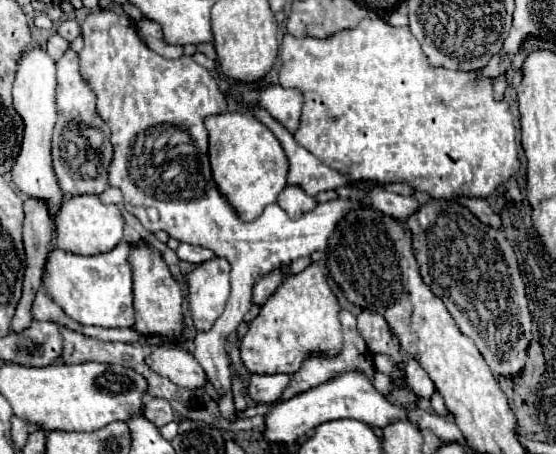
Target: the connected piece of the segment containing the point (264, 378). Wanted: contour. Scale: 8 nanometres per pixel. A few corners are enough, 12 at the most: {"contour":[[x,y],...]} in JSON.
{"contour":[[252,375],[248,393],[254,401],[276,405],[290,375]]}

